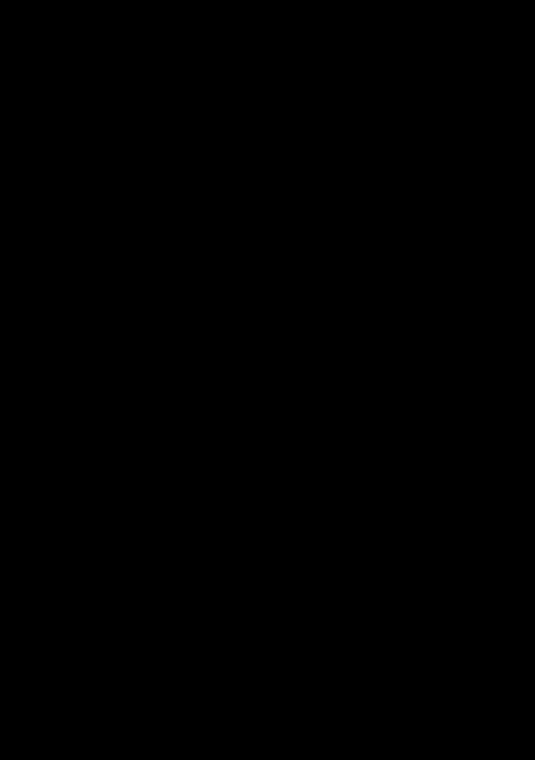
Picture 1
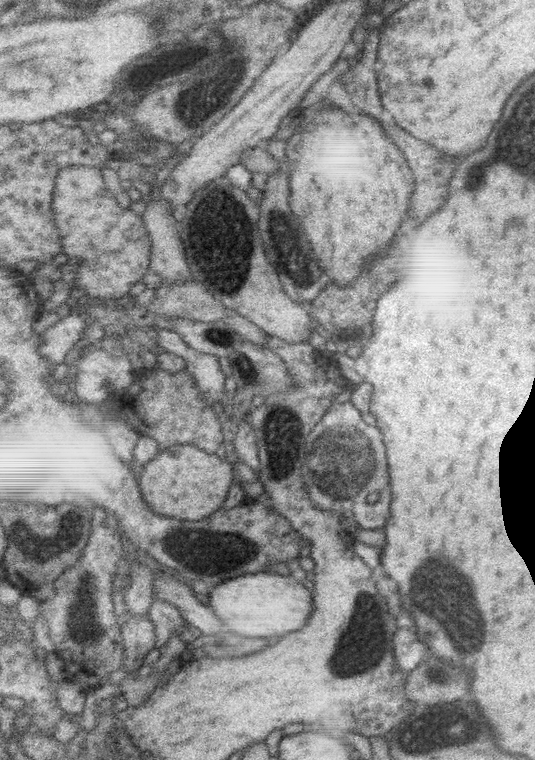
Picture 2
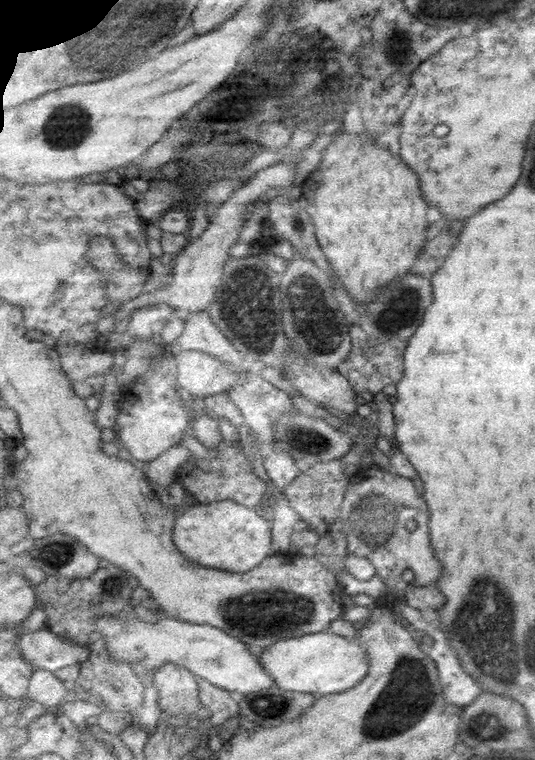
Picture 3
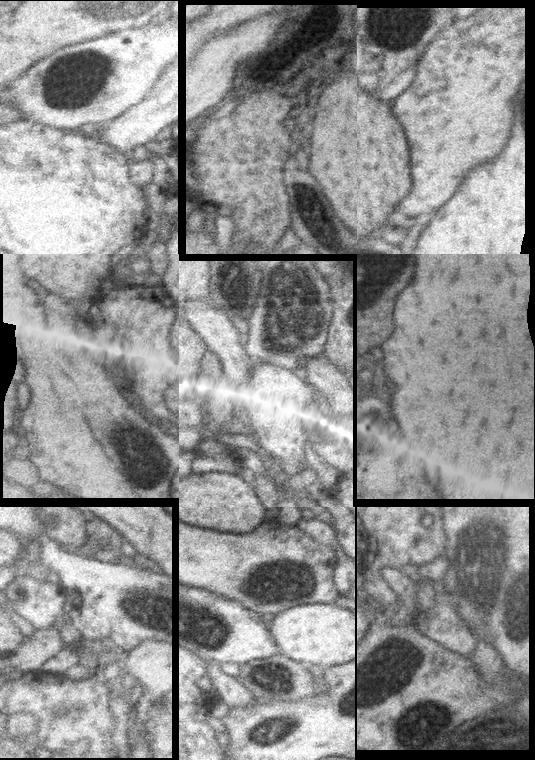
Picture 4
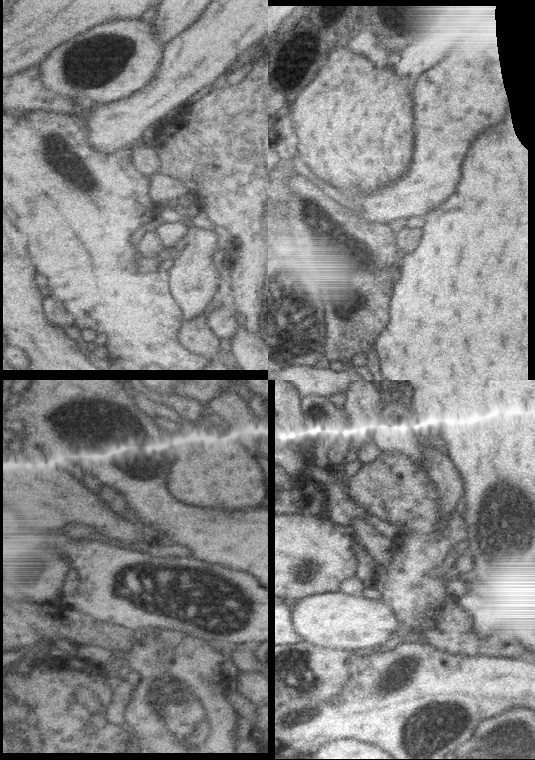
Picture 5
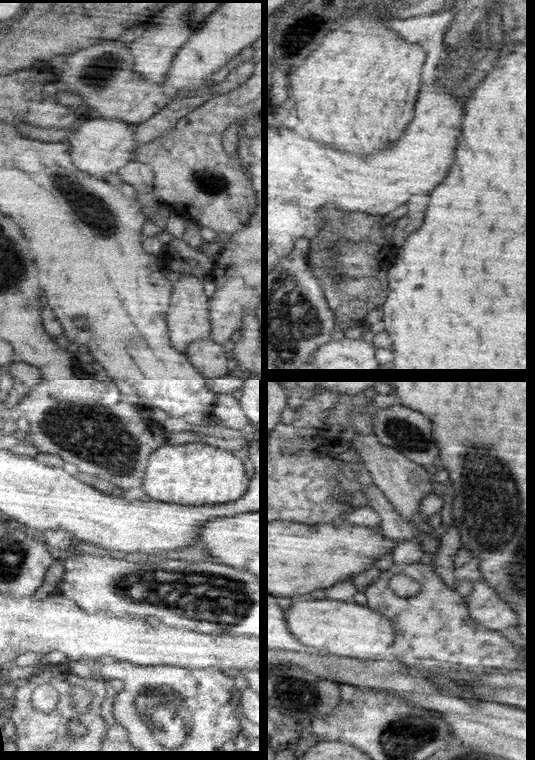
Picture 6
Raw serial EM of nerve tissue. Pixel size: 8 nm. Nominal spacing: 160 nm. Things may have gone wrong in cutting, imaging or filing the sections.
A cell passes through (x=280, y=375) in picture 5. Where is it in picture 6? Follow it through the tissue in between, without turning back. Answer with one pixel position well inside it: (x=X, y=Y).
(x=348, y=359)

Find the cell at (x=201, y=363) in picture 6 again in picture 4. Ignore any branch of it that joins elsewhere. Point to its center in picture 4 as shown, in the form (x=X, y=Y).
(x=187, y=350)

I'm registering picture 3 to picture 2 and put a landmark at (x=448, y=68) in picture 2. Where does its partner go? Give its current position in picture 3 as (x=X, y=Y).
(x=471, y=120)

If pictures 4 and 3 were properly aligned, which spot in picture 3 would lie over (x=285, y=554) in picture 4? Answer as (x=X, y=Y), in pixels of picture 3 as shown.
(x=292, y=587)

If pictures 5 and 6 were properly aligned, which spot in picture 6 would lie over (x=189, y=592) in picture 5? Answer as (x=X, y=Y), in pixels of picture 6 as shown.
(x=172, y=590)

